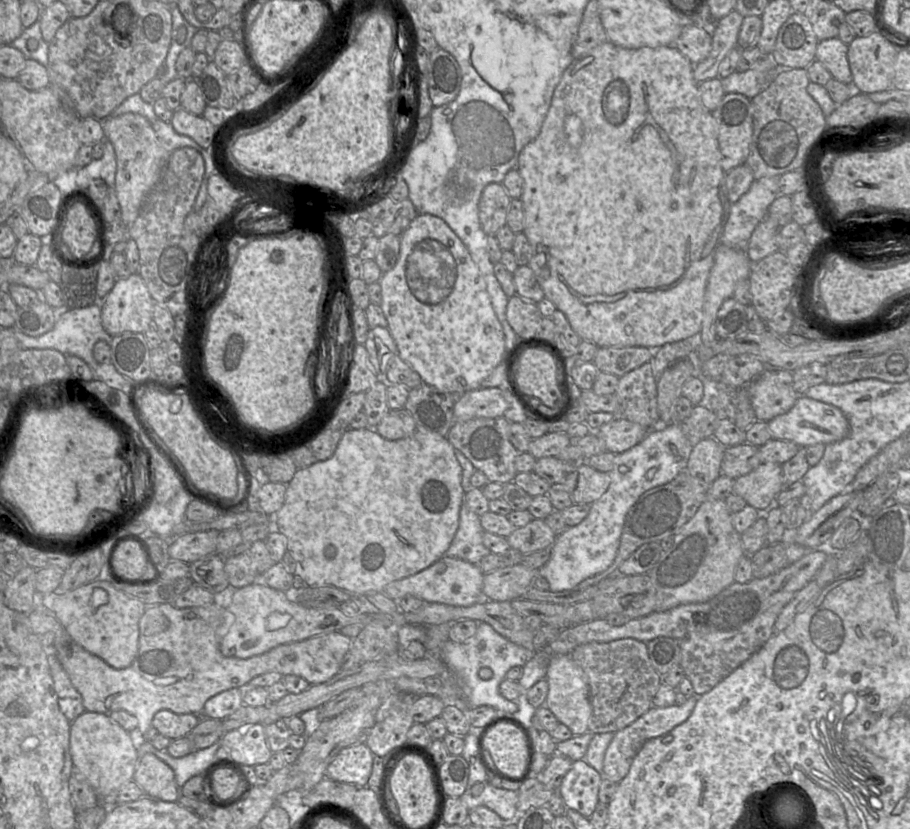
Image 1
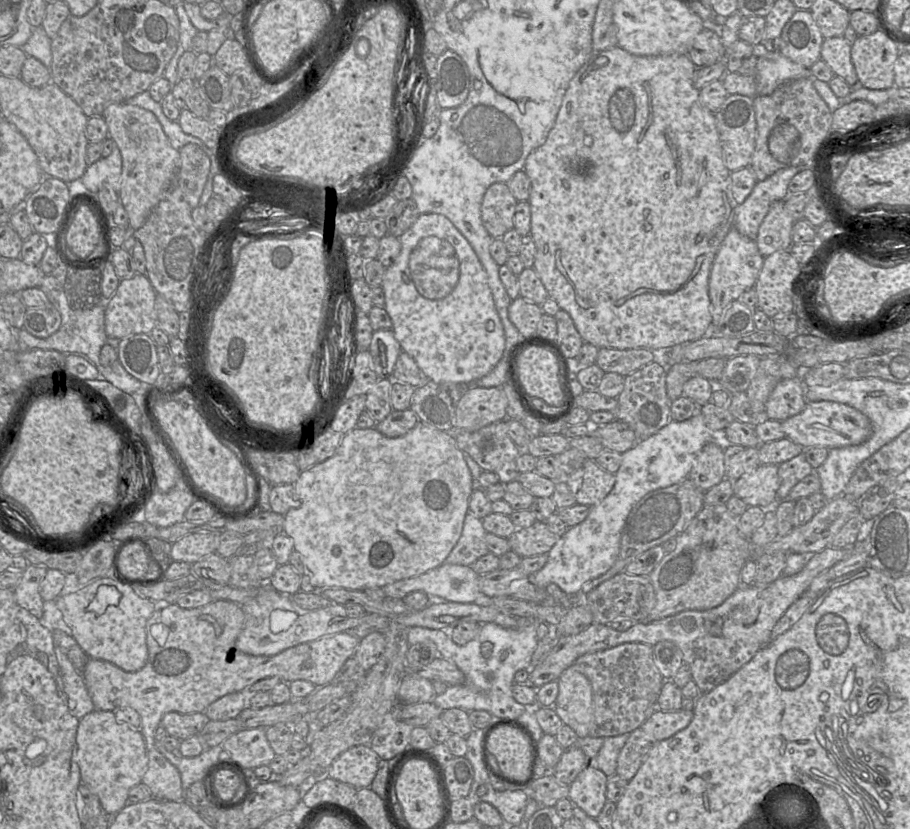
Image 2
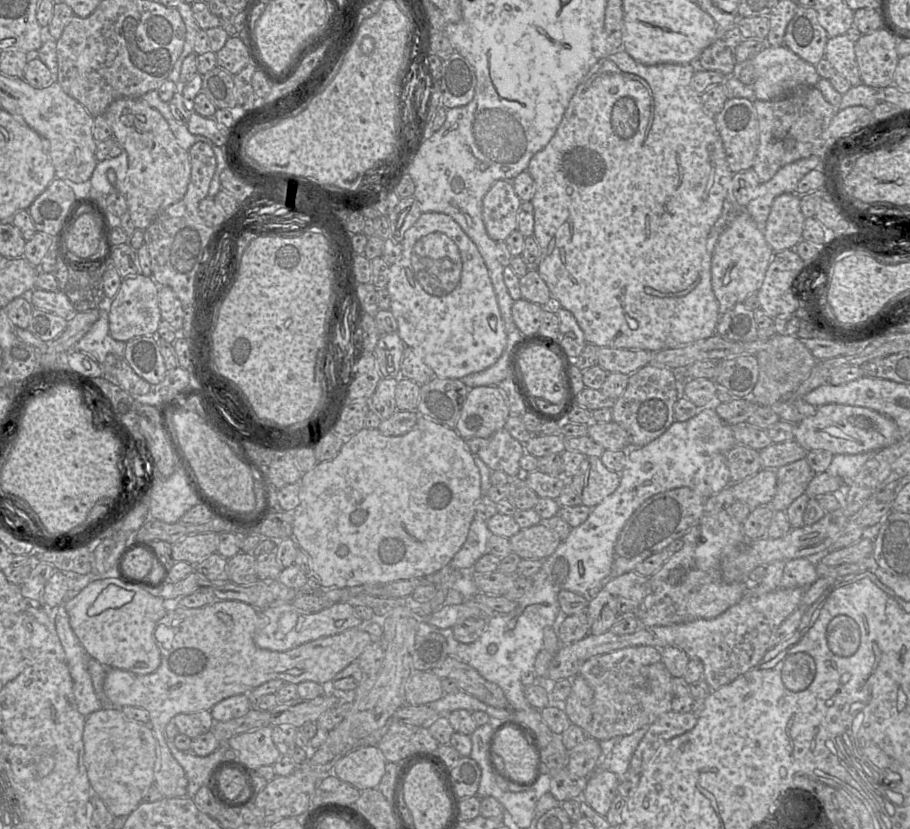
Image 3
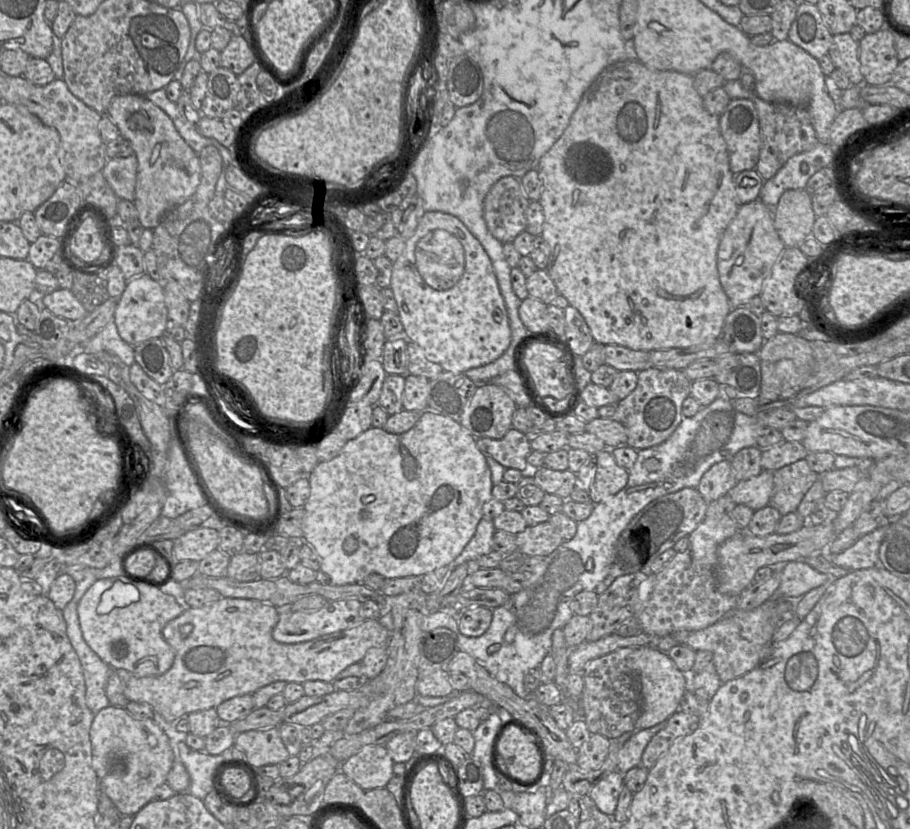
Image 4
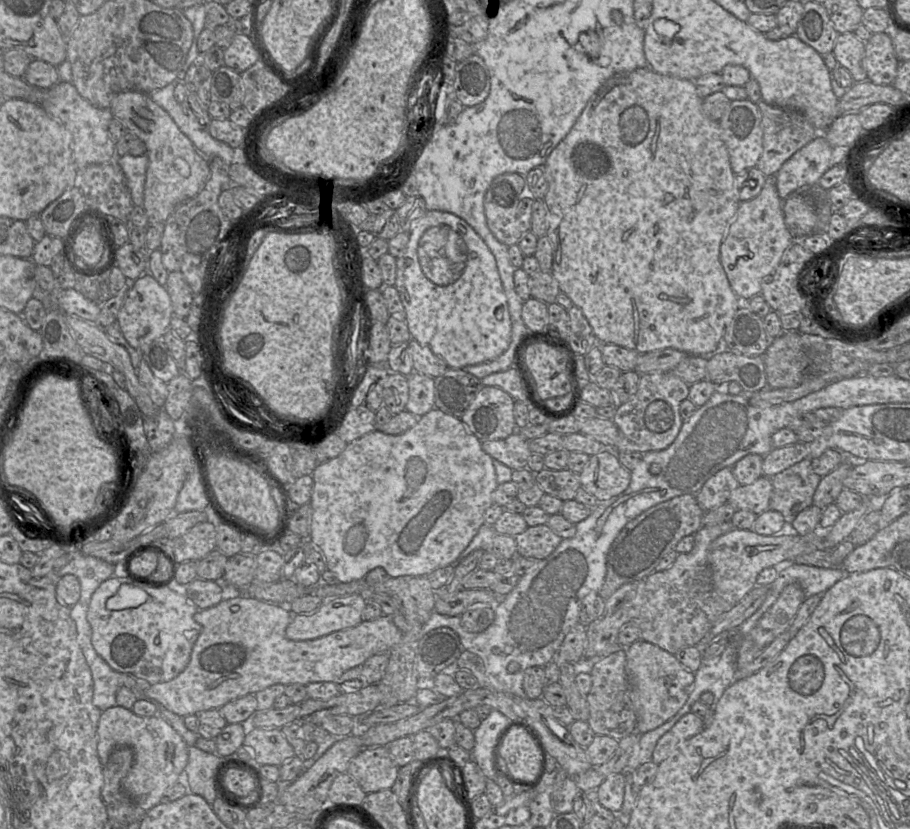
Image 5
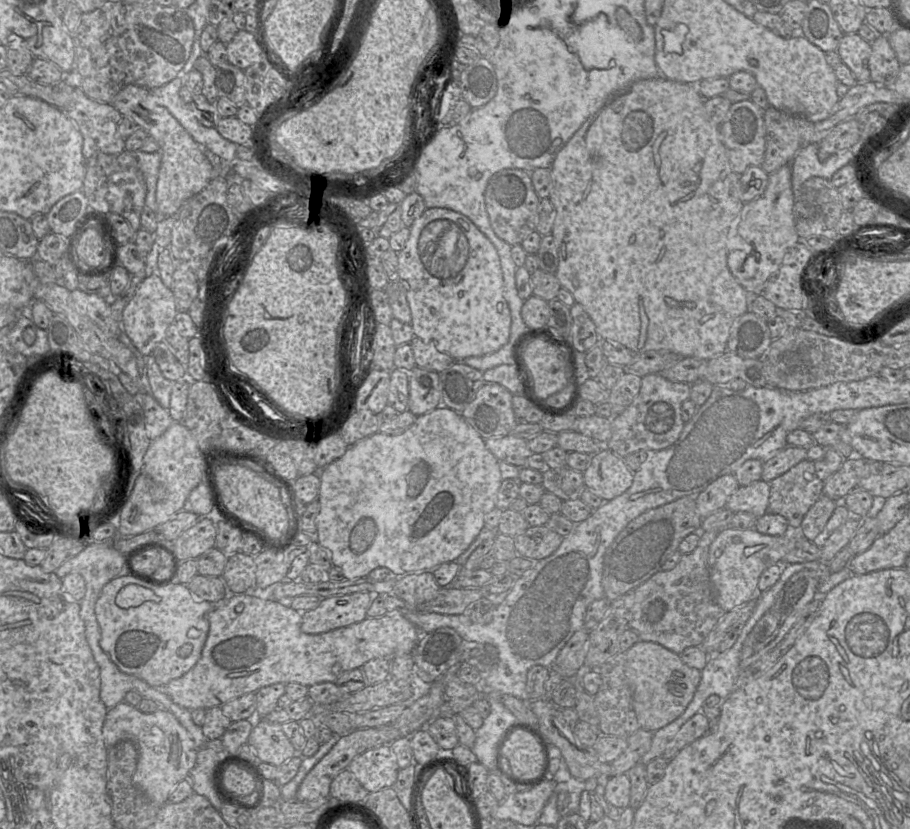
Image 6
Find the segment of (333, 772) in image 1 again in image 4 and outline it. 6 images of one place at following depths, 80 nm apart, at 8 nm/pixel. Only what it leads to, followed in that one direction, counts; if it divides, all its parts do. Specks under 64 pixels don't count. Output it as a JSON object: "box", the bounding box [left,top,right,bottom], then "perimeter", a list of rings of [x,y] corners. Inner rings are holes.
{"box":[340,745,394,790],"perimeter":[[[370,745],[349,757],[340,771],[362,790],[386,788],[393,775],[394,762],[385,745]]]}

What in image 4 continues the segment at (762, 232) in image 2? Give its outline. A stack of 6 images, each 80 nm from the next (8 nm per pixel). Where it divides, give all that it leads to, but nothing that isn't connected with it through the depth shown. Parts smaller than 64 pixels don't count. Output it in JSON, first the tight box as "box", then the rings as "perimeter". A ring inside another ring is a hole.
{"box":[773,189,816,247],"perimeter":[[[806,189],[785,191],[773,209],[774,227],[785,247],[799,247],[812,234],[816,215],[812,207],[812,194]]]}

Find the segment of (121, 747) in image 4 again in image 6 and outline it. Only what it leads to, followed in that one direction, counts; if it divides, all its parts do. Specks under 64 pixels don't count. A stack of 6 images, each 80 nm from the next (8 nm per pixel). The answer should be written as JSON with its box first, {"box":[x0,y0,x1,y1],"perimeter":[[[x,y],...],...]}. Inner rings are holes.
{"box":[102,702,198,805],"perimeter":[[[121,702],[108,709],[102,735],[107,747],[124,740],[132,740],[138,747],[138,762],[133,782],[152,802],[163,805],[174,788],[184,779],[196,763],[198,747],[187,729],[171,712],[159,709],[154,713],[143,713],[137,707]]]}

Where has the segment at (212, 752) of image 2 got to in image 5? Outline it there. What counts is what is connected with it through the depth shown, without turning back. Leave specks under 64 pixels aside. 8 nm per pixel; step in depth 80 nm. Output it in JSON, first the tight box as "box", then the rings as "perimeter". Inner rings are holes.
{"box":[183,746,223,805],"perimeter":[[[188,746],[188,762],[183,781],[188,793],[202,796],[210,805],[219,797],[214,785],[214,770],[223,756],[205,752],[196,746]]]}

